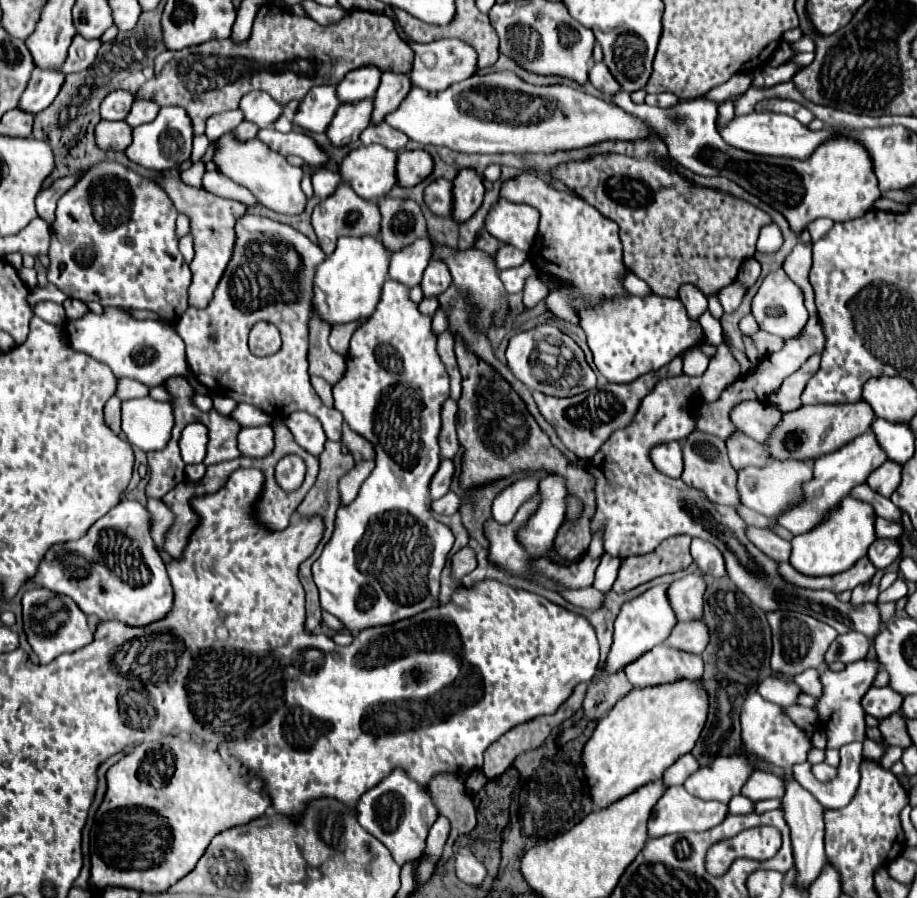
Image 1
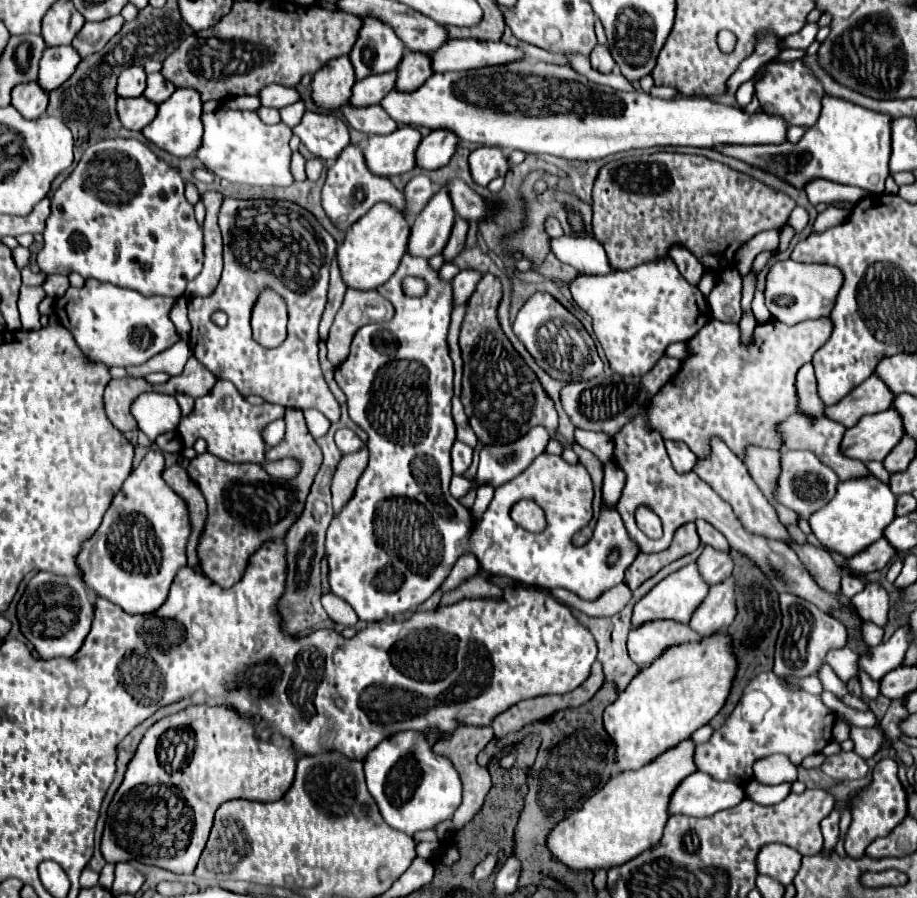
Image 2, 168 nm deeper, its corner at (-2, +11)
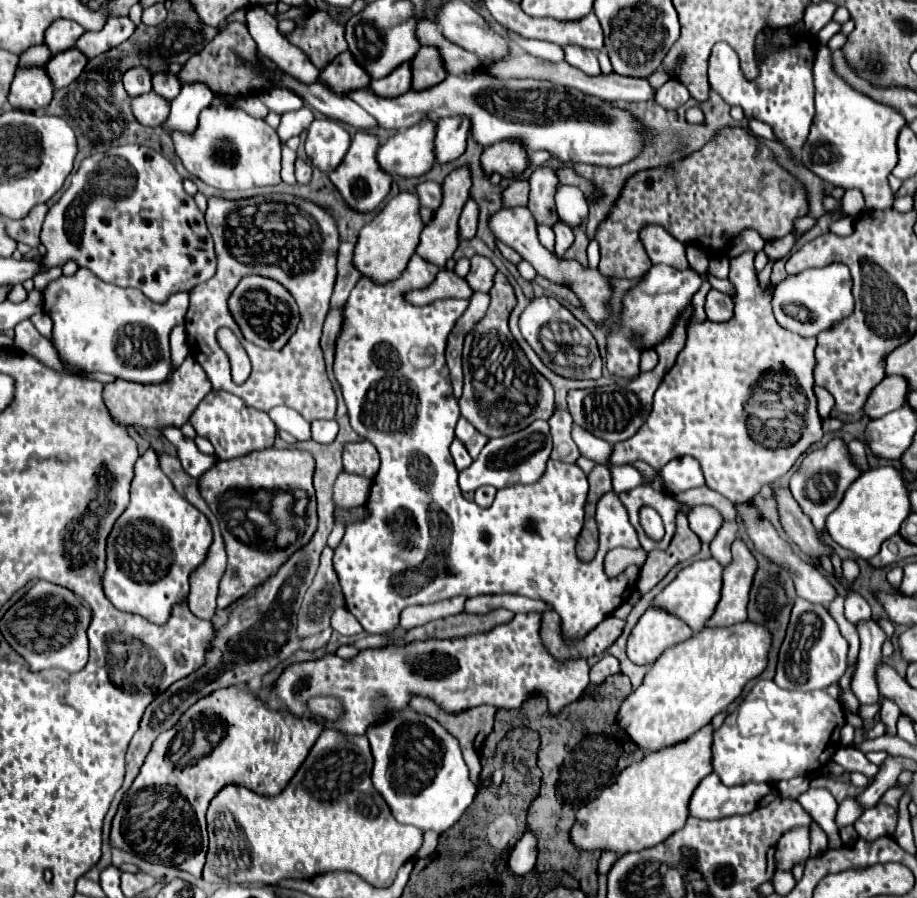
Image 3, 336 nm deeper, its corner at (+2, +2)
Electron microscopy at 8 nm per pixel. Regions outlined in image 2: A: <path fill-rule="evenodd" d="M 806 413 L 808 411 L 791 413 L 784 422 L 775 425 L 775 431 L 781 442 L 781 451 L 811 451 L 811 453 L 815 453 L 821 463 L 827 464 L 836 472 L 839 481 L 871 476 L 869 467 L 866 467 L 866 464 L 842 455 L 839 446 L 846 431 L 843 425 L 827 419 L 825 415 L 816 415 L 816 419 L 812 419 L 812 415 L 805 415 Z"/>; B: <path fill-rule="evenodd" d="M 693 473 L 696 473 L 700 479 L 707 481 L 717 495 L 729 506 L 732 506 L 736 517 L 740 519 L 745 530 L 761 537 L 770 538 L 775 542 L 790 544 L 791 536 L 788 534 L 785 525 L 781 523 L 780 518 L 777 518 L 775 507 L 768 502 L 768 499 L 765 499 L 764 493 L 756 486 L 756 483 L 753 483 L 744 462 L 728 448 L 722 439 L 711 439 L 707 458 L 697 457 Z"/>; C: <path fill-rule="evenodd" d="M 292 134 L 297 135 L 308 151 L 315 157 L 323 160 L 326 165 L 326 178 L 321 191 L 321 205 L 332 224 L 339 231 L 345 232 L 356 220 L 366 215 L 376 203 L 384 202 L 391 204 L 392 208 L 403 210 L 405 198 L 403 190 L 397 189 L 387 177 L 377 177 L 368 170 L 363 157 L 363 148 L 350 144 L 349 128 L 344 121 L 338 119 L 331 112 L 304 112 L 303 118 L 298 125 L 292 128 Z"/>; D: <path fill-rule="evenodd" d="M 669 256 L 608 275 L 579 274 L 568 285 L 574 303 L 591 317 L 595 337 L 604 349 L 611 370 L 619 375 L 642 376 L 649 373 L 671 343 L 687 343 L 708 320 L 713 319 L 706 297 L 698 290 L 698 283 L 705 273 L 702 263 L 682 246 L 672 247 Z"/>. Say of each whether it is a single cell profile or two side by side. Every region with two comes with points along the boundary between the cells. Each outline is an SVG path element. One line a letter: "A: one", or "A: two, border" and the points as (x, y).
A: one
B: one
C: two, border (349, 143), (336, 158), (327, 163)
D: two, border (670, 256), (677, 270), (690, 283), (697, 286)

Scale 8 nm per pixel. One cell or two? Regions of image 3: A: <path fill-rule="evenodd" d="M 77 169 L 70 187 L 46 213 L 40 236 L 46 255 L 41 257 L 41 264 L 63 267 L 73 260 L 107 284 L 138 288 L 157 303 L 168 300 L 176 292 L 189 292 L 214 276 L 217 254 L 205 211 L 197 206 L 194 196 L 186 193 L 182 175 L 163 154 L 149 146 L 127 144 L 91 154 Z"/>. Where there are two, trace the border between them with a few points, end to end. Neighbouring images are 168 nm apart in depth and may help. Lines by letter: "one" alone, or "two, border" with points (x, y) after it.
A: one

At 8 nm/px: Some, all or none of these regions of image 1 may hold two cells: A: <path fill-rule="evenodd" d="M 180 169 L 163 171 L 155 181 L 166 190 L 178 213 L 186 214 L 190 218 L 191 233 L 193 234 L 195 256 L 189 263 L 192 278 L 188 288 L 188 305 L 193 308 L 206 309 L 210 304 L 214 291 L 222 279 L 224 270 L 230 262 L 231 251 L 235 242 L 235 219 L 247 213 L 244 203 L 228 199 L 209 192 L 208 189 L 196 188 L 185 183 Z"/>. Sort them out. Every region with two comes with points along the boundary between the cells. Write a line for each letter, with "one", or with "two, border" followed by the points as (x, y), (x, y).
A: one

